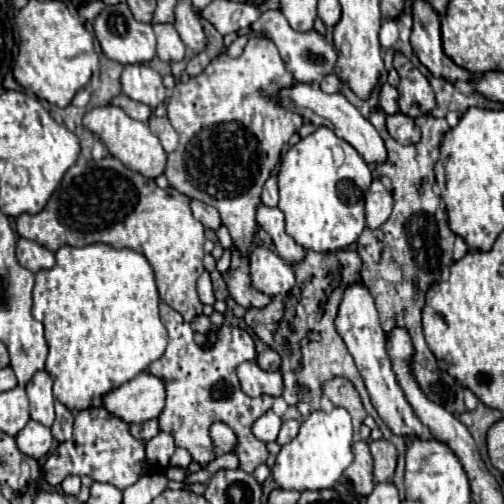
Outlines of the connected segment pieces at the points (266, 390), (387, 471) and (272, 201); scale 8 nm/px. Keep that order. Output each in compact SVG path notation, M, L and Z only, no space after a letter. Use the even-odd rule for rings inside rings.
M246 361L238 367L238 379L242 391L250 397L270 395L272 399L280 399L284 395L284 379L280 371L264 371L256 361Z
M372 441L370 443L370 451L374 457L374 481L382 483L382 481L390 481L396 469L396 461L398 461L398 451L396 447L386 441Z
M270 177L264 185L262 191L262 205L266 207L276 207L278 205L278 185L276 185L276 177Z

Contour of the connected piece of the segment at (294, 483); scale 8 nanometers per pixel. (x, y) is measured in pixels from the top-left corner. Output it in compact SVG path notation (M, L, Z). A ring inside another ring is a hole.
M334 407L332 411L312 411L308 419L302 421L298 437L280 449L276 463L272 467L274 481L280 489L330 489L340 479L344 469L352 463L352 421L348 411Z

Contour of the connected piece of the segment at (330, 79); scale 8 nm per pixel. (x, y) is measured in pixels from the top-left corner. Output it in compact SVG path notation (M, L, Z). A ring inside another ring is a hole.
M330 73L328 77L322 79L320 83L320 89L324 93L340 93L340 87L342 87L342 81L336 77L336 73Z

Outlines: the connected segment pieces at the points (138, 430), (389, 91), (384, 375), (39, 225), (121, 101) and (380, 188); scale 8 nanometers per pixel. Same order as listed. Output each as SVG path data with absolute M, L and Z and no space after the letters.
M156 419L130 425L130 435L136 437L136 439L142 439L142 441L148 441L148 439L156 437L158 435L158 423L156 423Z
M384 83L384 85L380 87L378 99L380 99L380 107L382 107L388 115L398 113L398 91L396 91L390 83Z
M358 283L358 285L346 289L344 301L342 301L338 317L336 317L336 331L344 339L350 355L356 361L356 367L364 379L364 385L370 393L370 401L372 401L374 409L378 411L382 421L390 427L390 431L394 435L400 435L400 437L408 435L408 437L418 437L418 439L430 439L428 427L424 427L420 423L420 419L414 415L414 411L410 409L410 405L408 405L408 401L400 389L400 385L396 383L390 359L386 355L386 335L380 327L378 311L376 311L374 299L372 299L366 285Z
M114 157L100 159L98 163L88 161L86 165L70 167L66 171L62 183L52 193L50 201L46 203L46 207L40 213L36 213L36 215L24 213L16 219L16 231L20 237L32 239L50 251L58 251L64 243L78 245L78 247L90 245L90 243L106 243L116 249L122 249L122 247L134 249L134 251L142 253L148 259L148 263L152 265L154 275L156 275L158 293L172 309L176 309L186 321L192 321L196 315L202 313L202 303L196 293L196 279L204 273L202 245L204 245L206 237L204 237L202 223L196 221L190 211L190 197L178 193L172 187L160 189L154 183L154 179L146 179L144 175L124 167Z
M120 93L118 97L114 97L112 105L116 105L116 107L124 109L124 113L126 113L126 115L130 115L132 119L142 121L142 123L146 123L146 121L148 121L148 117L152 115L152 109L150 109L148 105L138 103L138 101L132 101L132 99L130 99L130 97L126 97L124 93Z
M376 179L366 197L366 227L378 229L384 225L392 213L392 195L386 191L380 179Z

